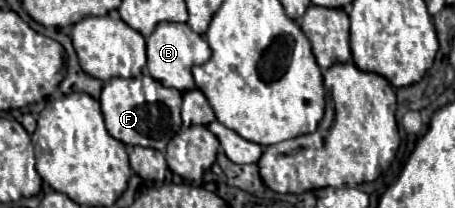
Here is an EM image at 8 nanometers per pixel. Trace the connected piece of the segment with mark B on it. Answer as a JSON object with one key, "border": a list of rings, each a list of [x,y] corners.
{"border":[[[159,23],[151,37],[145,39],[145,66],[149,75],[163,87],[173,87],[181,93],[195,89],[195,79],[191,69],[195,65],[207,63],[211,57],[211,47],[205,37],[197,35],[187,23]]]}

